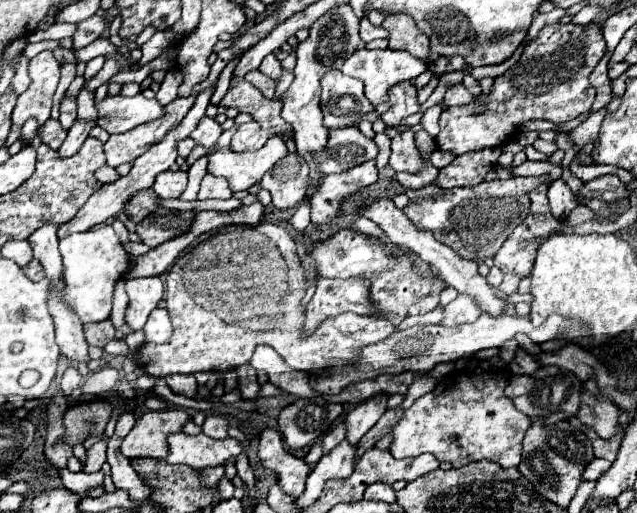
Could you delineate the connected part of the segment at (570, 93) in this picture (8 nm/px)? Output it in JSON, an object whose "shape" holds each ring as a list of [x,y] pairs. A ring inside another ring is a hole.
{"shape":[[[551,24],[545,26],[537,38],[525,44],[519,62],[503,76],[495,78],[489,94],[487,110],[475,114],[475,102],[467,106],[447,108],[441,114],[441,132],[435,138],[441,150],[461,156],[467,152],[503,146],[511,134],[527,120],[549,120],[555,124],[569,122],[587,112],[595,100],[595,88],[589,82],[589,74],[603,58],[605,38],[603,28],[591,24]]]}

